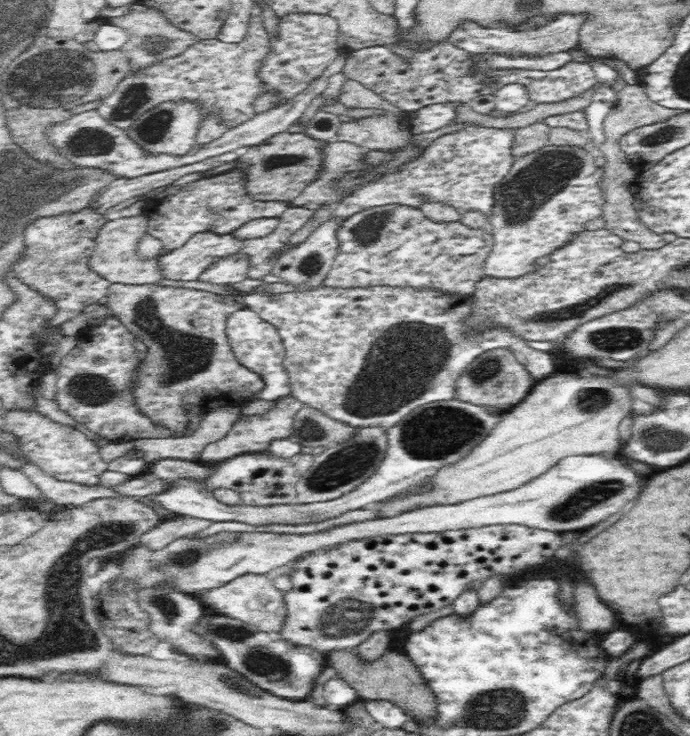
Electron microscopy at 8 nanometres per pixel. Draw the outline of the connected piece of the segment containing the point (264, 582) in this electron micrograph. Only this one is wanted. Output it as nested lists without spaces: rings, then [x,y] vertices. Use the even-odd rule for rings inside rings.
[[[246,574],[246,576],[240,576],[240,578],[220,586],[220,588],[214,588],[210,592],[200,592],[196,596],[196,600],[210,614],[216,612],[218,616],[228,616],[228,618],[234,618],[234,620],[242,620],[246,624],[256,626],[258,630],[262,630],[266,634],[278,632],[280,624],[282,624],[282,620],[286,616],[284,592],[274,588],[274,580],[270,580],[266,574]]]

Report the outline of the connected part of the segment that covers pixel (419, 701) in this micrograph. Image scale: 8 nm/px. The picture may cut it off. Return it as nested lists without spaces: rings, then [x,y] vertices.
[[[330,650],[330,654],[326,654],[324,666],[332,668],[336,672],[338,678],[346,680],[352,688],[356,688],[358,696],[362,700],[390,700],[396,706],[400,706],[402,710],[406,710],[406,714],[410,714],[412,718],[430,718],[434,714],[434,696],[432,692],[424,686],[422,678],[418,676],[416,668],[412,664],[408,664],[408,658],[402,656],[402,652],[384,652],[382,656],[378,656],[376,660],[364,660],[358,650]]]

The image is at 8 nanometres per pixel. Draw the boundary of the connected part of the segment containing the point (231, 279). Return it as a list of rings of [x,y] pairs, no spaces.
[[[232,256],[230,260],[216,262],[214,268],[204,272],[200,282],[208,282],[216,286],[222,286],[222,284],[234,286],[244,282],[248,278],[248,272],[250,272],[250,260],[246,260],[246,256]]]

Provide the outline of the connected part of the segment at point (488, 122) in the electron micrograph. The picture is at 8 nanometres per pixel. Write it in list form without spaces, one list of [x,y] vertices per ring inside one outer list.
[[[598,82],[592,90],[588,90],[586,94],[582,94],[580,98],[572,98],[568,102],[560,102],[560,104],[554,104],[554,102],[544,102],[544,104],[538,104],[534,110],[530,112],[518,112],[514,116],[484,116],[484,114],[476,114],[470,106],[466,104],[460,104],[456,108],[456,118],[452,120],[454,122],[472,122],[472,124],[480,124],[484,128],[512,128],[512,130],[518,130],[518,128],[526,128],[526,126],[532,126],[536,122],[542,122],[544,118],[548,116],[560,116],[560,114],[568,114],[568,112],[580,112],[580,110],[586,110],[590,104],[592,104],[592,94],[596,88],[600,88],[602,84]]]

